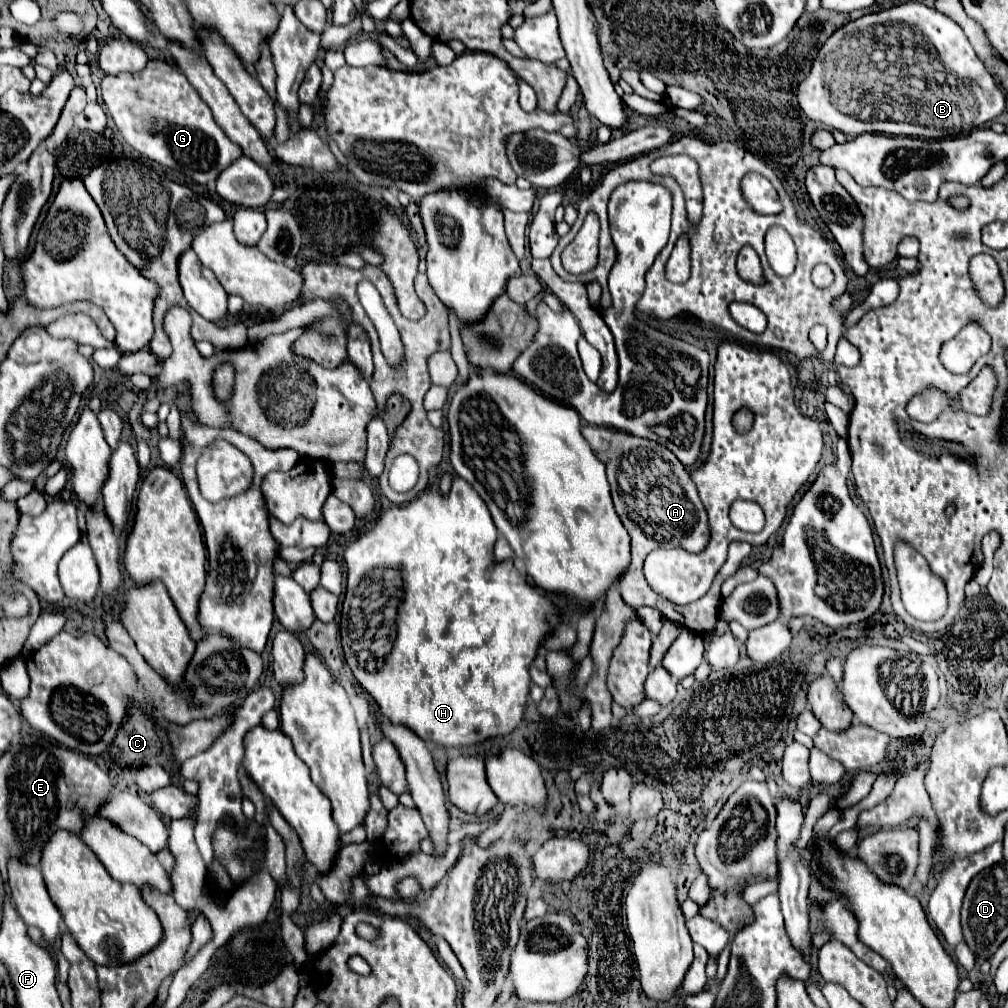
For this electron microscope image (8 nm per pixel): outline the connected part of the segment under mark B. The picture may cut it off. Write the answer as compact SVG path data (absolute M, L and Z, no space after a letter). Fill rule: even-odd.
M908 1L864 15L838 29L820 49L810 75L800 83L798 105L812 121L852 137L876 131L886 135L944 139L968 135L988 119L998 117L1006 109L1006 95L978 59L958 23L918 1Z

